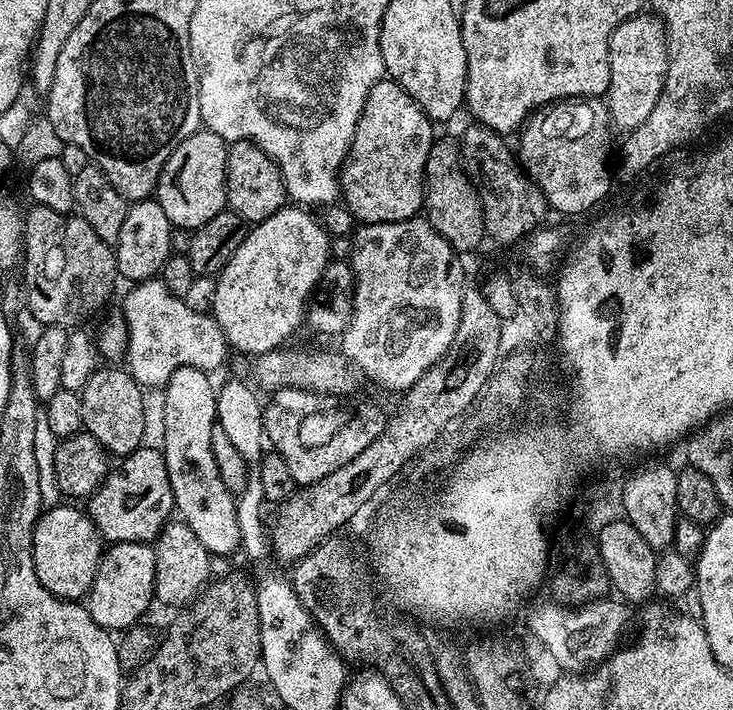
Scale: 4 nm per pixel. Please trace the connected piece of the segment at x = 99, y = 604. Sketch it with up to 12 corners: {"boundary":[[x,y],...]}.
{"boundary":[[108,544],[86,597],[100,628],[139,625],[154,604],[155,550]]}

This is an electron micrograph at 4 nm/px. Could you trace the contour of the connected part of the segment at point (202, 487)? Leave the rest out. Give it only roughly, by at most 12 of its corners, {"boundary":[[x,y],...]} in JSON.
{"boundary":[[170,374],[162,451],[172,502],[213,557],[239,549],[214,458],[213,377]]}

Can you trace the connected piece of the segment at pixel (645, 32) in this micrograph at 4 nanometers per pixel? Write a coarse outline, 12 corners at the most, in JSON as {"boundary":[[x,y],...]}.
{"boundary":[[648,10],[610,34],[608,118],[650,118],[668,69],[668,30]]}

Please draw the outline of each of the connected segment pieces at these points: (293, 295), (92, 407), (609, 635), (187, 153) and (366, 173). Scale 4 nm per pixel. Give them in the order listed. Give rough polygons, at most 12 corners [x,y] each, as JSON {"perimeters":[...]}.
{"perimeters":[[[300,206],[249,231],[210,315],[249,358],[289,343],[330,263]],[[123,367],[79,392],[83,431],[113,457],[144,440],[144,396]],[[623,599],[529,610],[560,670],[583,674],[625,639]],[[197,130],[154,198],[177,229],[225,211],[229,145]],[[390,78],[338,181],[361,225],[421,215],[433,121]]]}

